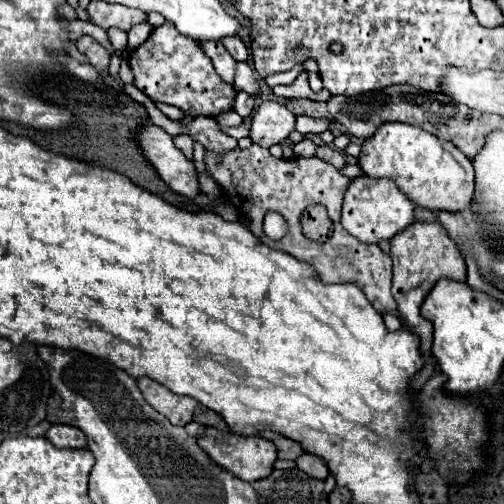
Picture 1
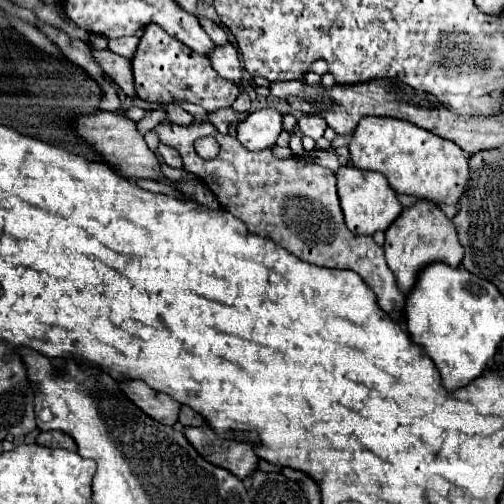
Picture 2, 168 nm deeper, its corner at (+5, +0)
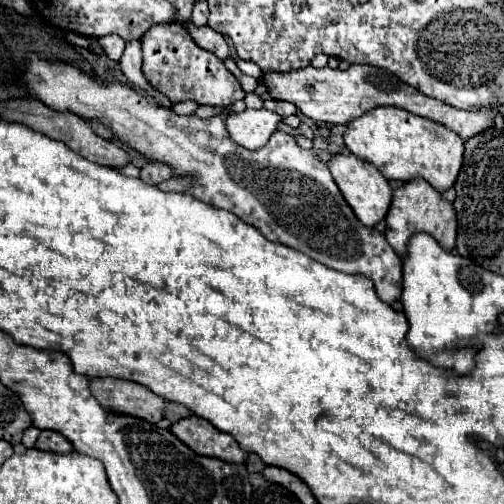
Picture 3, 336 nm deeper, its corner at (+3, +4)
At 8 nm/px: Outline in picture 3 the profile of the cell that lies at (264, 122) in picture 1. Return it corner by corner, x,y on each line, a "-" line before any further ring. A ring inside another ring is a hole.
245,109
243,113
229,115
225,123
231,139
241,147
261,149
269,141
269,135
277,131
281,117
267,109

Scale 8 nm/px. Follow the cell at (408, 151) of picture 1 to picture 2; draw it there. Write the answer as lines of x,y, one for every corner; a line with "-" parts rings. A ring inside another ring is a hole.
363,117
353,131
349,153
355,167
383,173
397,193
433,203
455,205
469,181
467,155
459,145
393,117

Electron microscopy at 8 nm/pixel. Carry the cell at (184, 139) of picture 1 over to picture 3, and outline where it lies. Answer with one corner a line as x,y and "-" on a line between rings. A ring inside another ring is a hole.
147,163
141,169
141,181
151,183
151,185
157,185
157,183
169,179
171,175
173,175
173,167
165,165
165,163

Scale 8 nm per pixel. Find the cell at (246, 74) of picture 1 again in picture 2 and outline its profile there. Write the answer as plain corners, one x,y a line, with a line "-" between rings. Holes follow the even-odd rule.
231,43
217,45
211,55
207,55
211,61
211,67
225,79
231,79
233,83
241,83
241,61
239,53

